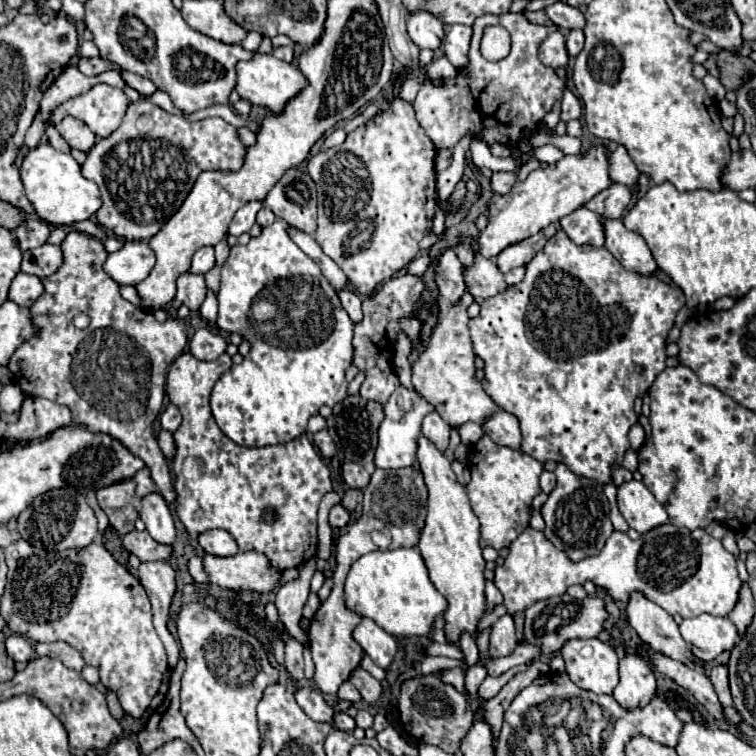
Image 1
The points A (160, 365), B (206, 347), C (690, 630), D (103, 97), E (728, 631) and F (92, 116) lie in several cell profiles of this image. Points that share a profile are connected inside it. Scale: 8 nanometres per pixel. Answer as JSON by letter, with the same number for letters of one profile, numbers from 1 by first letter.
{"A":1,"B":2,"C":3,"D":4,"E":3,"F":4}

